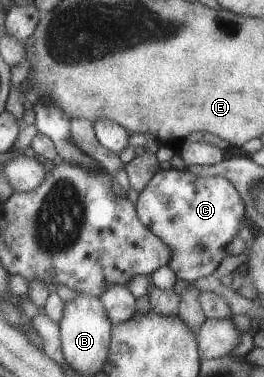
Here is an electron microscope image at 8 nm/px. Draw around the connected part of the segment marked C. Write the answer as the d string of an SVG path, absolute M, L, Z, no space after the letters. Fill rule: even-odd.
M175 167L168 171L160 169L157 175L149 180L147 187L139 194L136 211L141 223L171 249L171 261L168 266L175 271L178 279L190 283L213 274L221 261L227 257L226 248L245 225L246 218L243 199L228 179L221 176L199 177L192 171L178 170Z

